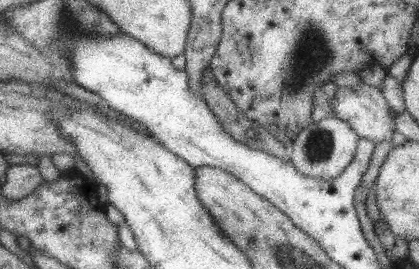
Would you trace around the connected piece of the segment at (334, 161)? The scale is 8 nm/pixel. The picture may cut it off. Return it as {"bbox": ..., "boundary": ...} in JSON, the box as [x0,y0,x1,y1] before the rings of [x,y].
{"bbox":[291,117,359,181],"boundary":[[[328,117],[317,123],[311,123],[294,138],[291,161],[296,165],[298,173],[330,181],[352,163],[358,142],[359,136],[346,121]]]}

